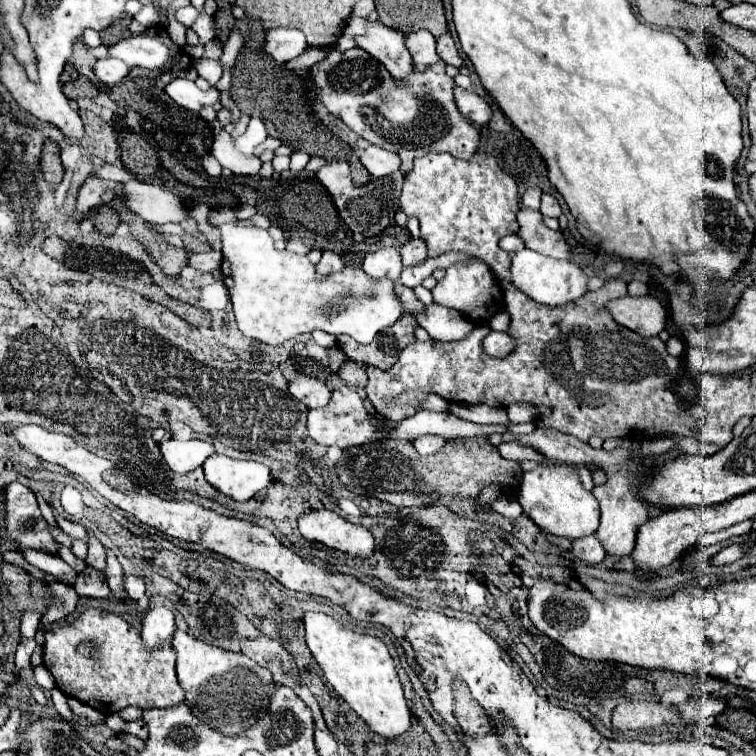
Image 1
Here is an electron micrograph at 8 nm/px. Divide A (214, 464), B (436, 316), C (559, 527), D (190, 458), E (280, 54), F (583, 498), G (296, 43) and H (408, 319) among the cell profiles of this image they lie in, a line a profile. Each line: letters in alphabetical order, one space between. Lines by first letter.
A
B
C F
D
E G
H

